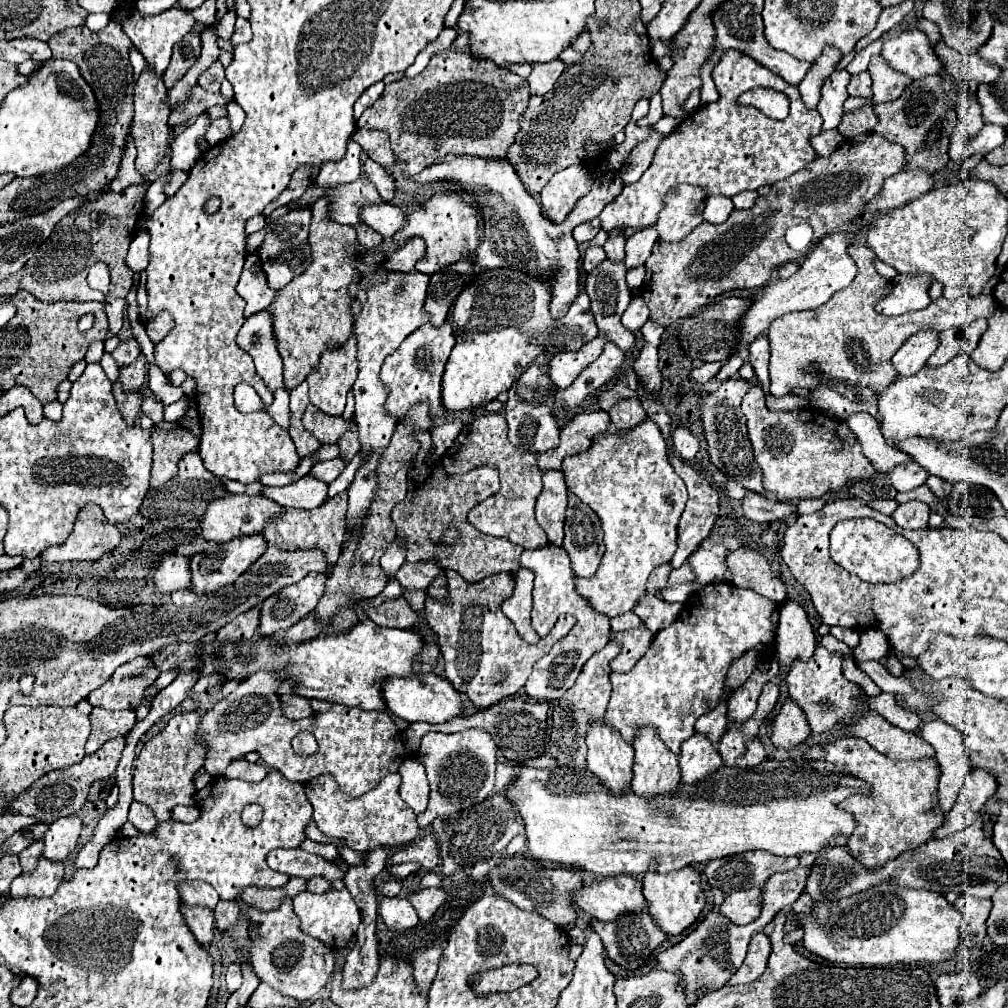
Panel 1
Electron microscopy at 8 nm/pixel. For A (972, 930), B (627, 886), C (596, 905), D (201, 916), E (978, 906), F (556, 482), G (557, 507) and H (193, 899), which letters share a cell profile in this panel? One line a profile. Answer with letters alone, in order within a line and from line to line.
A E
B C
D
F G
H

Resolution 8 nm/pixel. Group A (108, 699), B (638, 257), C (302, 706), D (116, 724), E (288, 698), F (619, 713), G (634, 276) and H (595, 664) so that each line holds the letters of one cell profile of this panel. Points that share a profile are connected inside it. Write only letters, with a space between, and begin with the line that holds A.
A
B
C E
D
F
G
H

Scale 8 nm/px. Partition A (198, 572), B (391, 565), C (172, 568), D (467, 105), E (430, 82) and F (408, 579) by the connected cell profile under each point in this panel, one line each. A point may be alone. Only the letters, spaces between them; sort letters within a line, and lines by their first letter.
A
B
C
D E
F

